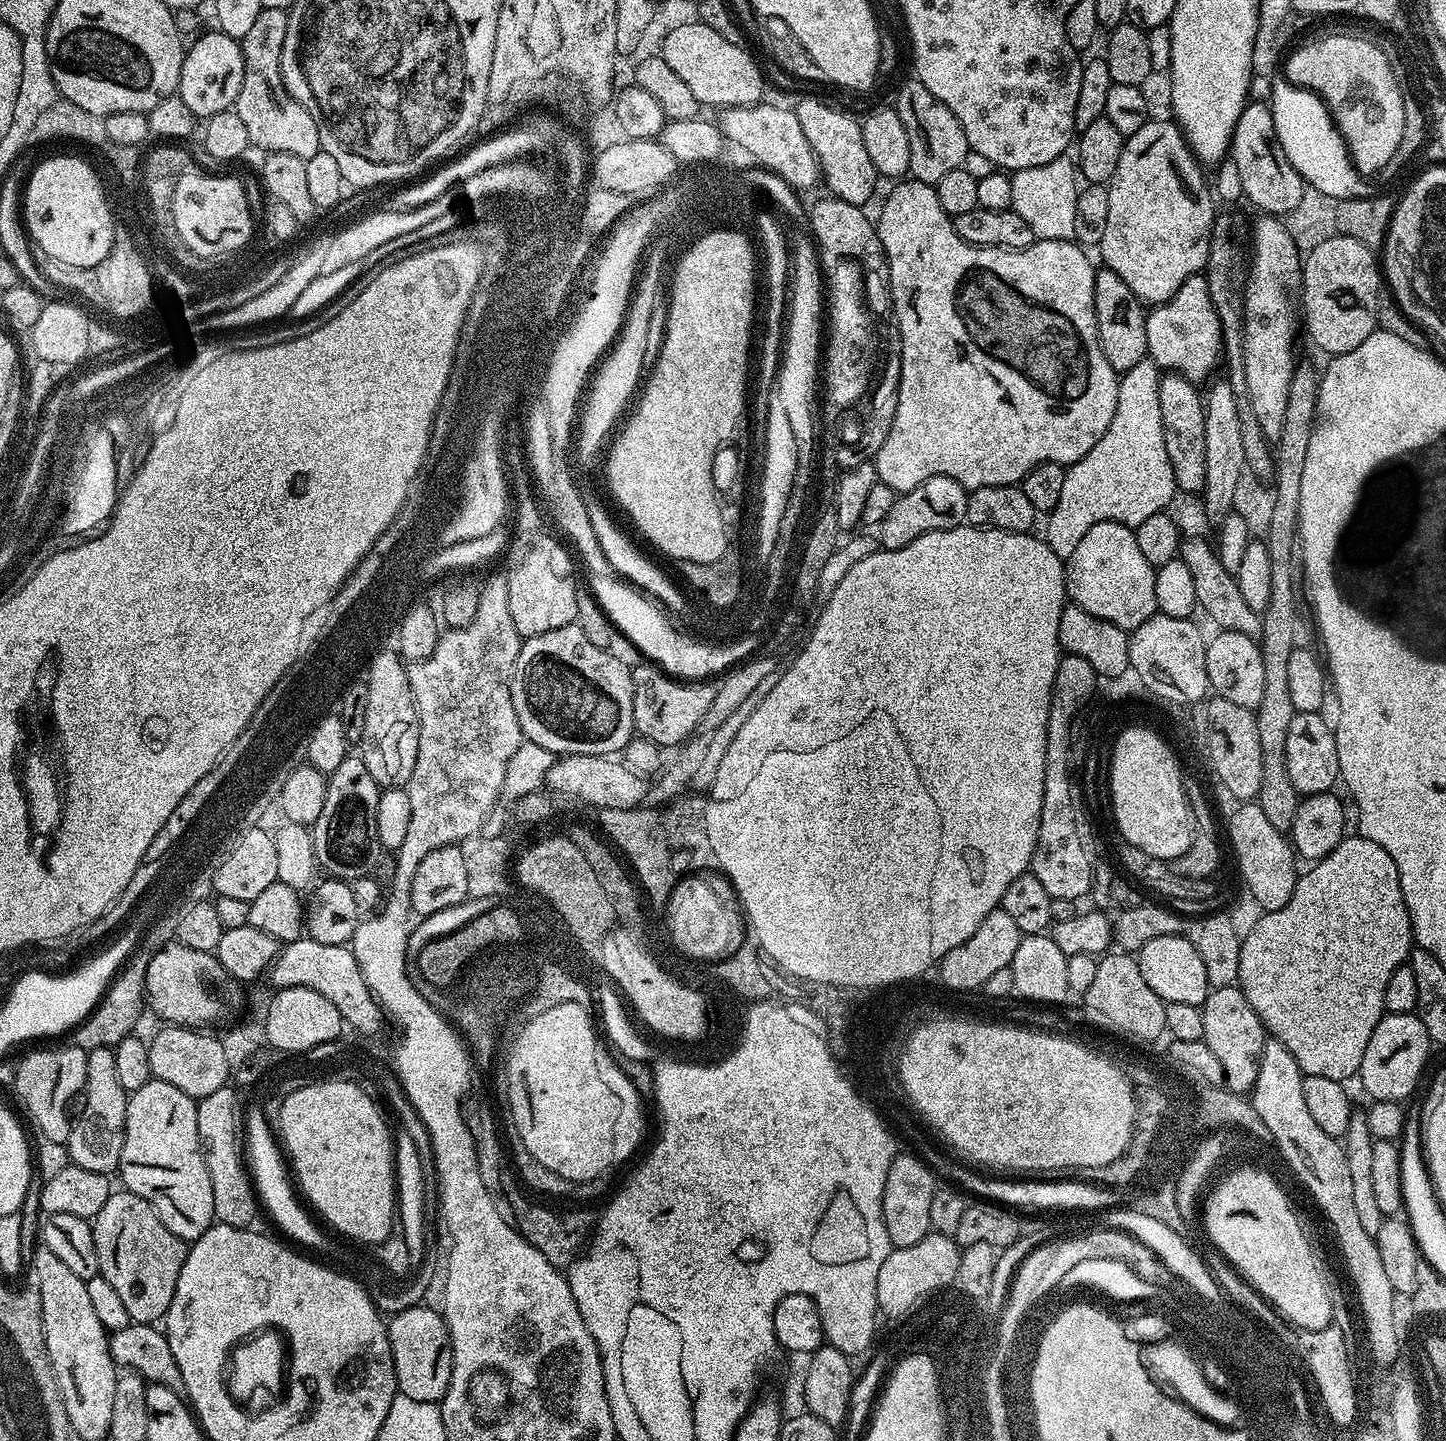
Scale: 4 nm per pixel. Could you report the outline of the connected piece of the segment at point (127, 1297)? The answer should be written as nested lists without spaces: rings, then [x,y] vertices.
[[[127,1190],[113,1191],[112,1196],[106,1198],[106,1206],[98,1210],[90,1223],[94,1234],[94,1250],[98,1250],[99,1275],[104,1276],[106,1282],[110,1282],[110,1286],[114,1286],[116,1293],[122,1297],[129,1321],[134,1324],[156,1324],[163,1321],[174,1298],[178,1274],[182,1274],[189,1245],[170,1230],[166,1230],[162,1218],[152,1209],[150,1202]]]

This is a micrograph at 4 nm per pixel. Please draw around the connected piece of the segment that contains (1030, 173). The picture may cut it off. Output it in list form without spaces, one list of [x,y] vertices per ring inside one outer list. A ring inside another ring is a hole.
[[[1065,154],[1046,162],[1046,166],[1030,166],[1011,173],[1011,209],[1030,222],[1037,240],[1072,240],[1074,237],[1074,202],[1078,191],[1078,172],[1071,155]]]

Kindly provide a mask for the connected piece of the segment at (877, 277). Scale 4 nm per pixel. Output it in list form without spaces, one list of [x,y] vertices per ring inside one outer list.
[[[831,194],[825,195],[825,200],[820,200],[807,213],[806,220],[812,223],[811,235],[818,245],[821,253],[829,252],[832,258],[847,258],[856,261],[863,271],[867,273],[866,280],[866,305],[873,317],[889,315],[892,312],[892,287],[888,285],[888,259],[884,253],[884,247],[880,241],[880,235],[876,233],[876,225],[873,217],[864,213],[865,209],[859,204],[851,204],[845,200],[839,200]]]

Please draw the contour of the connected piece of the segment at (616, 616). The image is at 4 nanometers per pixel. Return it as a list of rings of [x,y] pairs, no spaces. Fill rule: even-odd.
[[[591,574],[590,587],[592,595],[600,603],[605,614],[614,622],[614,626],[618,626],[620,633],[630,638],[632,645],[644,653],[649,661],[655,662],[673,677],[712,678],[708,676],[714,675],[715,672],[723,673],[747,661],[753,655],[748,648],[754,653],[757,651],[752,644],[736,644],[732,652],[712,652],[712,648],[707,648],[704,642],[699,639],[691,640],[690,637],[683,636],[678,629],[672,628],[671,622],[663,616],[664,612],[643,591],[637,590],[631,583],[615,575]]]

